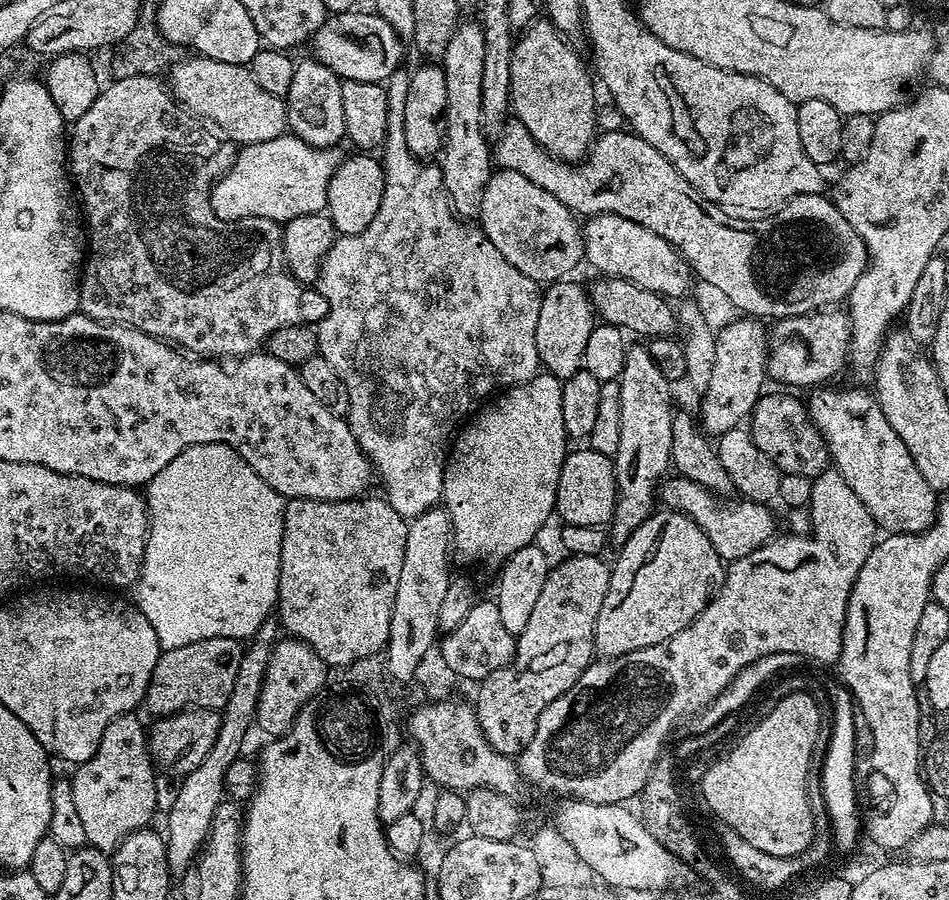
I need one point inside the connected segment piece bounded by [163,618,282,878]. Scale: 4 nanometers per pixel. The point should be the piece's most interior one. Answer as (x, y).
(190, 816)

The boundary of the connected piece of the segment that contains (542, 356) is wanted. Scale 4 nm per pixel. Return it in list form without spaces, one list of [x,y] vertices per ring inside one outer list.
[[[572,278],[549,283],[542,292],[542,306],[538,310],[538,358],[543,371],[557,376],[562,382],[584,366],[586,342],[594,326],[594,309],[589,293]]]

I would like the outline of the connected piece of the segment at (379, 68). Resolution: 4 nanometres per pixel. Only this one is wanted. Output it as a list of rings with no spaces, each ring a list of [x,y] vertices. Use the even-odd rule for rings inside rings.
[[[349,10],[329,15],[324,25],[312,35],[311,55],[319,64],[334,70],[341,81],[374,82],[387,81],[388,75],[401,67],[400,59],[404,56],[405,45],[400,36],[375,11],[356,12]]]

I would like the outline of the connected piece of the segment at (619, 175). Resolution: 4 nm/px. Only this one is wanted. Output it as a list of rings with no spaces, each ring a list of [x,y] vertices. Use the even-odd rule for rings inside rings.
[[[512,118],[497,131],[500,133],[496,140],[494,136],[490,155],[500,168],[526,174],[534,186],[542,186],[542,190],[554,194],[562,206],[581,217],[618,214],[622,218],[630,218],[630,222],[646,226],[646,230],[654,230],[658,238],[666,238],[666,242],[680,252],[699,279],[727,293],[738,312],[745,317],[808,316],[812,312],[839,305],[836,304],[839,300],[840,303],[847,301],[850,290],[854,290],[854,282],[862,278],[869,266],[868,248],[856,228],[842,218],[827,195],[795,196],[771,216],[762,216],[759,220],[741,220],[694,190],[694,186],[690,186],[690,182],[678,174],[676,167],[658,154],[654,146],[650,146],[650,142],[631,130],[623,131],[601,131],[592,141],[583,162],[569,162],[551,156],[542,145],[534,142],[530,130],[526,130],[520,120]]]

